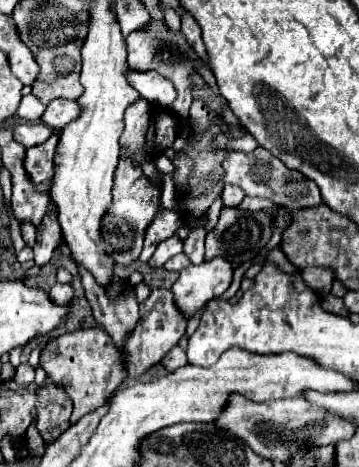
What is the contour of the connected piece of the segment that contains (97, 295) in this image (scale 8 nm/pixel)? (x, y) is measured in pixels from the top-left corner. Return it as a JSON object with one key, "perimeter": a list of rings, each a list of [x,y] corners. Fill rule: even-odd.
{"perimeter":[[[78,268],[78,272],[82,276],[86,298],[94,312],[94,320],[102,324],[102,328],[112,336],[118,348],[124,348],[124,340],[130,336],[130,332],[140,320],[140,310],[132,286],[126,286],[126,298],[108,298],[106,288],[100,288],[88,270]]]}

